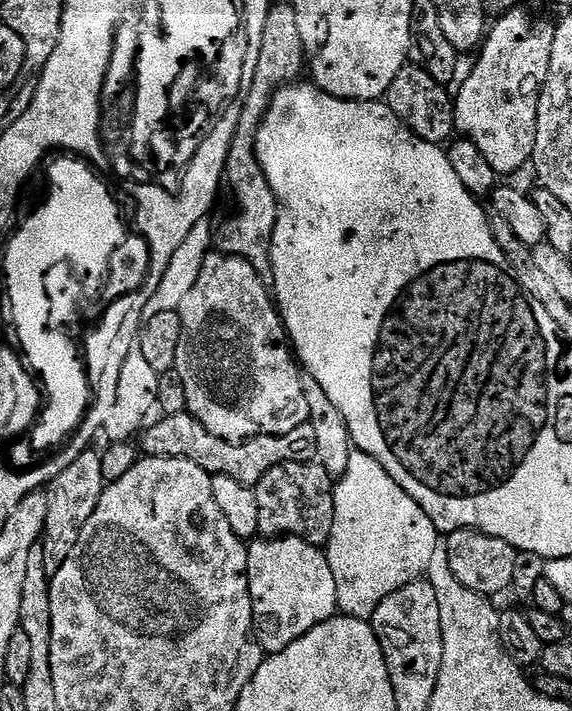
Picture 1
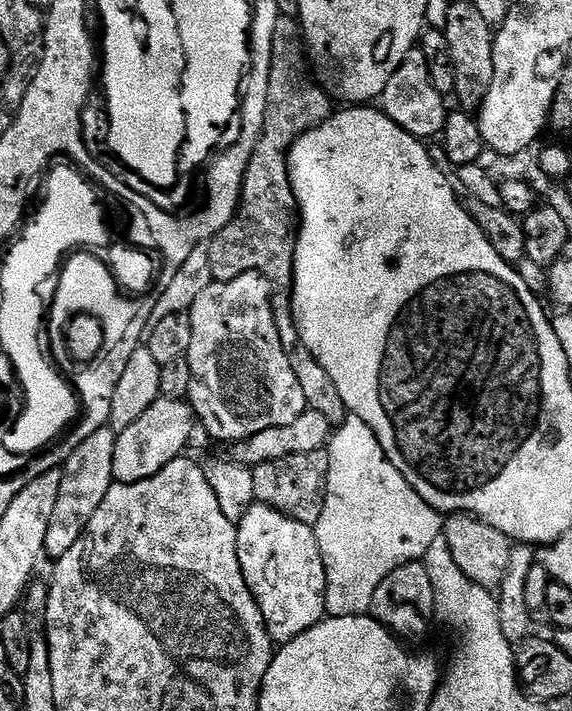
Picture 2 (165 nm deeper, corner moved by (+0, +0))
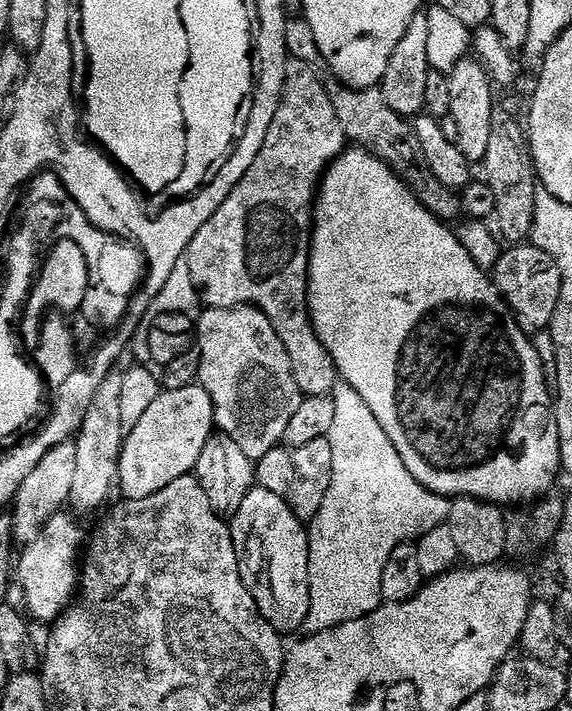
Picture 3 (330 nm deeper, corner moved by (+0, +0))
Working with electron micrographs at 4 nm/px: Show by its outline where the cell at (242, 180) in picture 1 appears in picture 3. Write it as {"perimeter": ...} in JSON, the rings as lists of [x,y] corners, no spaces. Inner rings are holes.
{"perimeter":[[[289,59],[274,122],[270,122],[264,140],[255,149],[250,170],[246,170],[226,202],[218,206],[206,226],[202,226],[186,246],[190,275],[201,301],[208,308],[227,308],[229,305],[261,308],[266,318],[270,318],[278,338],[282,338],[286,354],[290,354],[294,378],[305,397],[329,395],[338,383],[334,358],[318,338],[308,309],[308,258],[312,250],[314,205],[320,182],[328,167],[346,148],[342,122],[338,122],[338,114],[334,114],[330,91],[324,88],[316,71],[313,65]]]}

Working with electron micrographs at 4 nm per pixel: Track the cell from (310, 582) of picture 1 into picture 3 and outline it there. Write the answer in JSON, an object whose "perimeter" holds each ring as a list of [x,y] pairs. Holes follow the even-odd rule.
{"perimeter":[[[256,486],[242,498],[242,506],[230,520],[232,541],[236,547],[236,557],[240,567],[240,577],[250,590],[262,618],[270,622],[275,632],[300,632],[306,622],[306,614],[310,614],[310,566],[308,565],[308,533],[305,525],[278,498],[278,494],[270,494],[270,490]]]}

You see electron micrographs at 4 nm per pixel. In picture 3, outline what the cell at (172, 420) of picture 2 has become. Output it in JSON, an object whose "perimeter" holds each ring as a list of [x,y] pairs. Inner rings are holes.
{"perimeter":[[[199,383],[186,386],[182,390],[161,391],[160,397],[152,403],[150,410],[146,410],[146,414],[142,414],[142,419],[139,420],[138,426],[134,426],[134,430],[130,430],[124,437],[122,454],[120,455],[120,475],[118,477],[119,491],[124,491],[124,494],[122,494],[123,499],[141,500],[142,498],[150,498],[150,494],[158,494],[158,490],[166,490],[166,486],[170,486],[170,482],[178,482],[178,478],[193,475],[196,471],[198,458],[202,458],[202,450],[206,450],[206,442],[214,435],[215,423],[216,419],[214,418],[214,406],[210,402],[210,394],[206,391],[206,389],[200,387]]]}

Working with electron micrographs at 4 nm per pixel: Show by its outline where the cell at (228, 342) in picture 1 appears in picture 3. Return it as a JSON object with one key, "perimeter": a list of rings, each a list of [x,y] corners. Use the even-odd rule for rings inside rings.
{"perimeter":[[[229,306],[208,308],[199,313],[196,340],[200,353],[198,383],[210,394],[216,419],[215,427],[223,435],[234,438],[242,454],[246,454],[253,462],[260,460],[283,441],[286,426],[290,426],[290,418],[294,418],[294,410],[298,410],[302,399],[300,387],[294,378],[290,354],[286,354],[286,346],[282,346],[282,338],[278,338],[270,318],[266,318],[261,308]]]}

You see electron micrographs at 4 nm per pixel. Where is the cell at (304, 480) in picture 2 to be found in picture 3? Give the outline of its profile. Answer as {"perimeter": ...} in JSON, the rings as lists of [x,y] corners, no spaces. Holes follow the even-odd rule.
{"perimeter":[[[327,436],[314,438],[314,442],[306,442],[306,446],[278,446],[270,450],[270,454],[255,461],[255,465],[256,484],[270,490],[270,494],[278,494],[278,498],[290,506],[300,521],[311,522],[318,510],[322,510],[322,502],[326,502],[334,470],[334,450],[330,450]]]}

